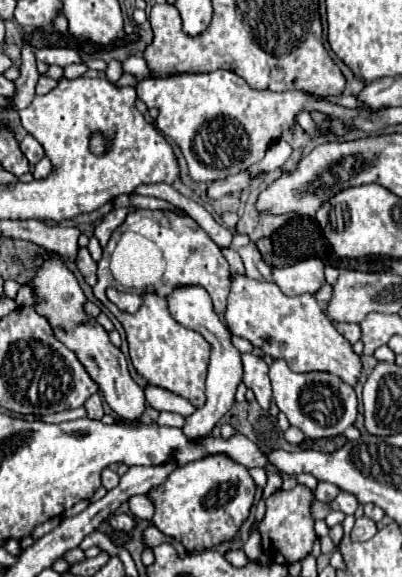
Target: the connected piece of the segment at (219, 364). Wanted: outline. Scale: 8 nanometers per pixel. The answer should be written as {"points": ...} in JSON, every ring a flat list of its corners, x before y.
{"points":[[183,285,183,287,175,287,169,295,167,295,167,305,169,305,169,313,171,317,191,329,197,331,205,337,205,341,211,345,211,363,209,363,209,373,207,373,207,403,197,409,191,417,187,417,187,423,183,427,185,435,191,439,201,439,205,435,211,433,211,429,215,427,215,423,229,411,229,407,235,403,235,389,241,383,243,377,243,367,241,367,241,353,239,349,233,347,231,343,231,333,225,327,225,323,221,321,221,317,215,313,213,303,209,293,203,287,197,285]]}

